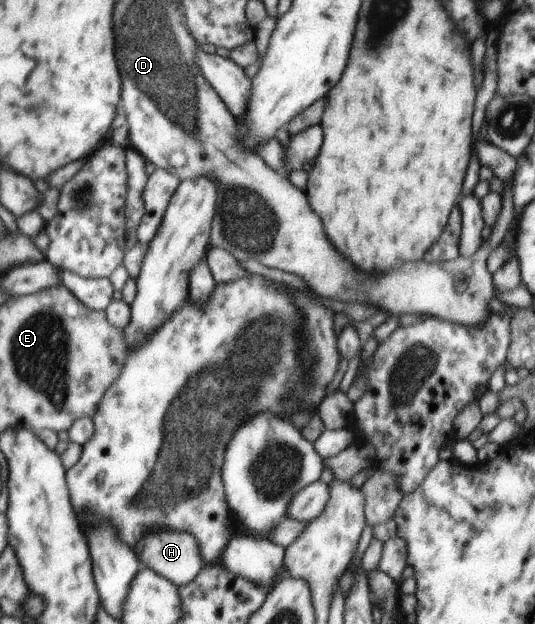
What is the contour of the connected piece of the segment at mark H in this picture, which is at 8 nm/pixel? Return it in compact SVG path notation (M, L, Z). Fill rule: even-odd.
M155 530L155 532L147 534L145 538L141 538L141 542L137 544L137 554L139 554L141 565L155 570L160 576L173 581L179 588L193 582L204 568L199 542L189 532L177 532L177 530L159 530L157 532Z

